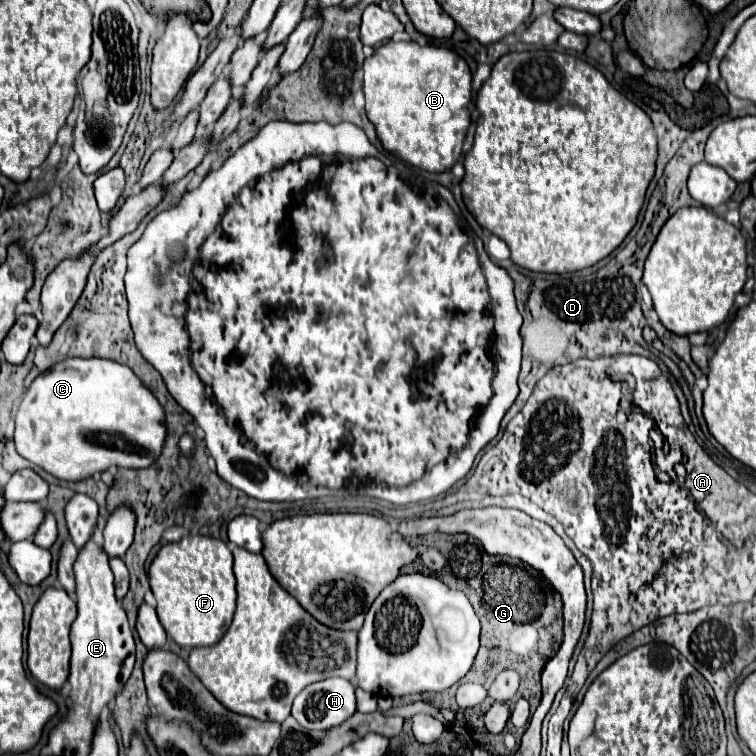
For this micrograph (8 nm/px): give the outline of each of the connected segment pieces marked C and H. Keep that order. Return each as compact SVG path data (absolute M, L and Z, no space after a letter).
M68 358L40 374L24 392L14 416L14 424L16 452L52 476L70 482L90 478L92 474L104 472L110 466L146 468L152 464L152 460L156 460L156 456L160 456L166 436L164 412L152 392L144 388L128 366L106 358Z
M328 678L306 686L292 704L292 716L308 730L330 730L356 714L356 688L346 678Z

